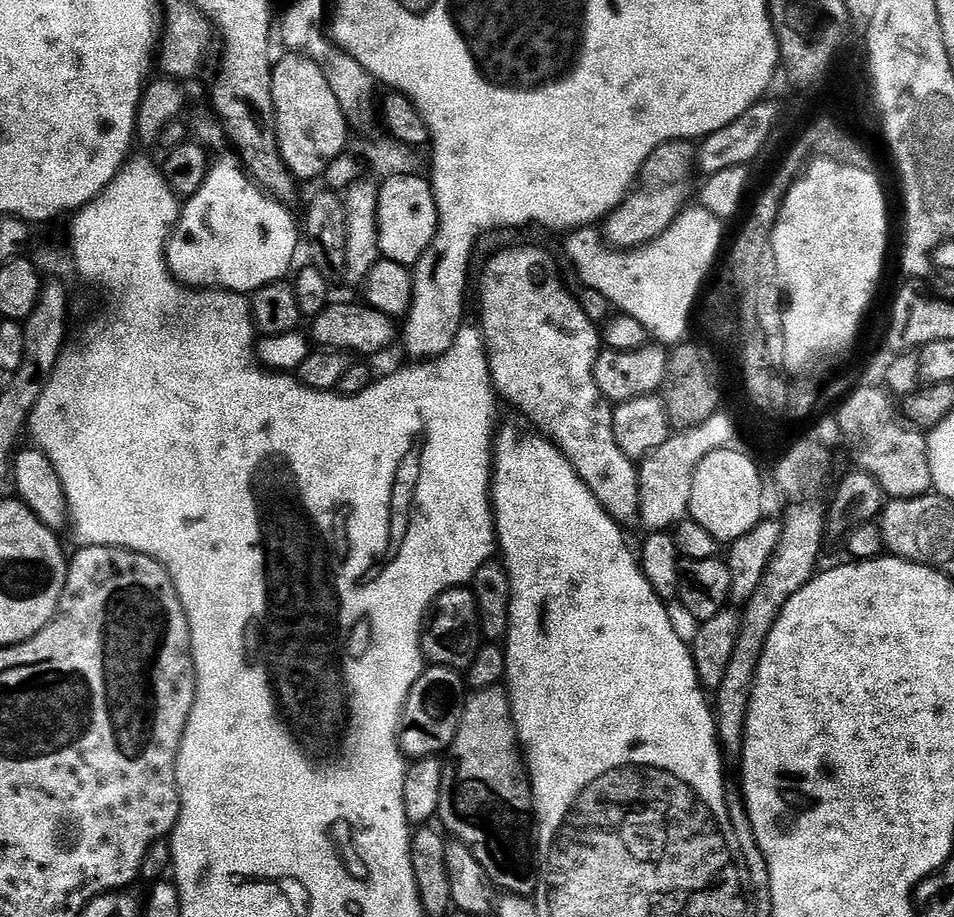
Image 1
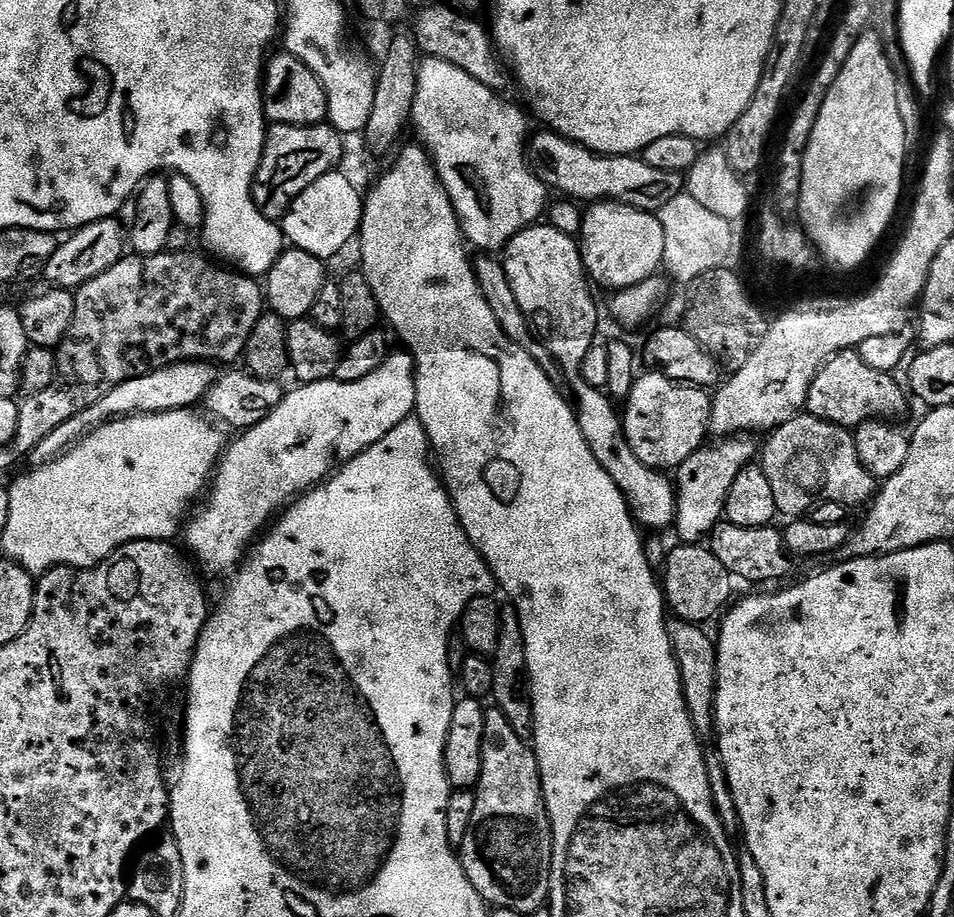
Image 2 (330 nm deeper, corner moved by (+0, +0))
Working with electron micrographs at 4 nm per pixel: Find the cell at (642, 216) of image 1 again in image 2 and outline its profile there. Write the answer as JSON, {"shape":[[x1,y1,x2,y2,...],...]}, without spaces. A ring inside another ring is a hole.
{"shape":[[596,202,584,212,584,227,578,237,580,254,584,257,584,271,593,285,601,284,607,290,629,288,648,280,661,271,665,239,659,218,651,211,620,210,612,202]]}

